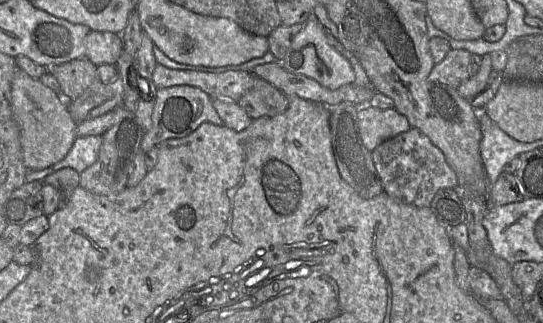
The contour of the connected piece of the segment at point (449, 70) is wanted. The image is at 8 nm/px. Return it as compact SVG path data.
M450 49L442 61L435 63L429 80L458 87L470 77L469 65L472 53L464 49Z

